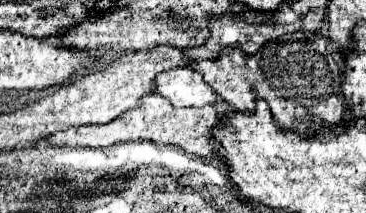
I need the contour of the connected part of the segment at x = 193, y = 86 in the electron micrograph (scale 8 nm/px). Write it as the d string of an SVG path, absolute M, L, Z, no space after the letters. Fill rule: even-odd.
M176 68L158 74L156 92L166 96L174 106L204 108L218 100L218 94L204 82L202 74L194 68Z

